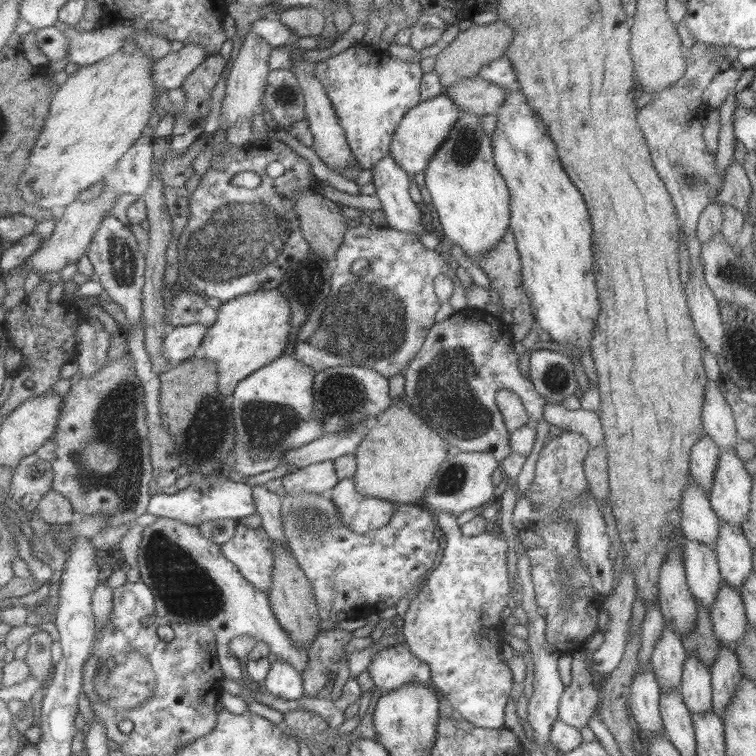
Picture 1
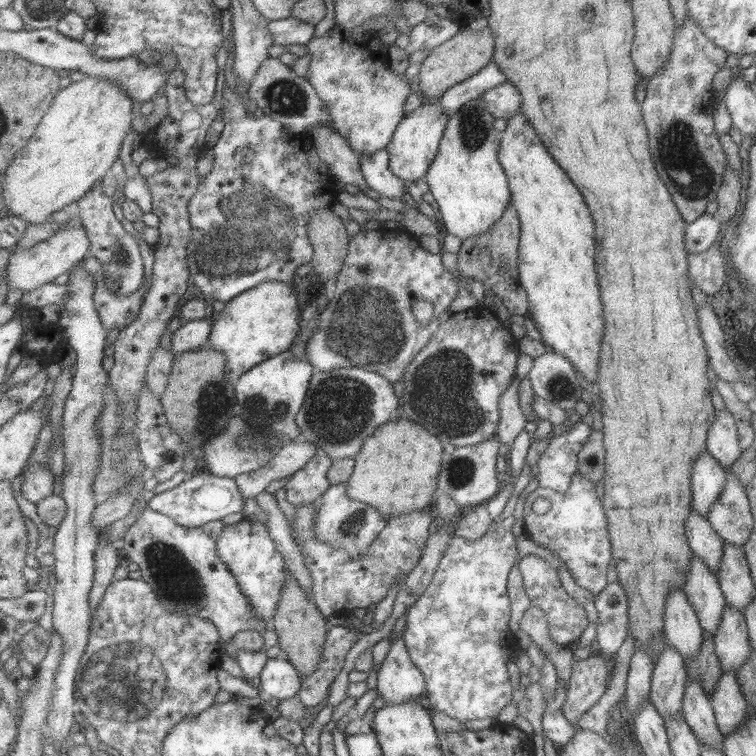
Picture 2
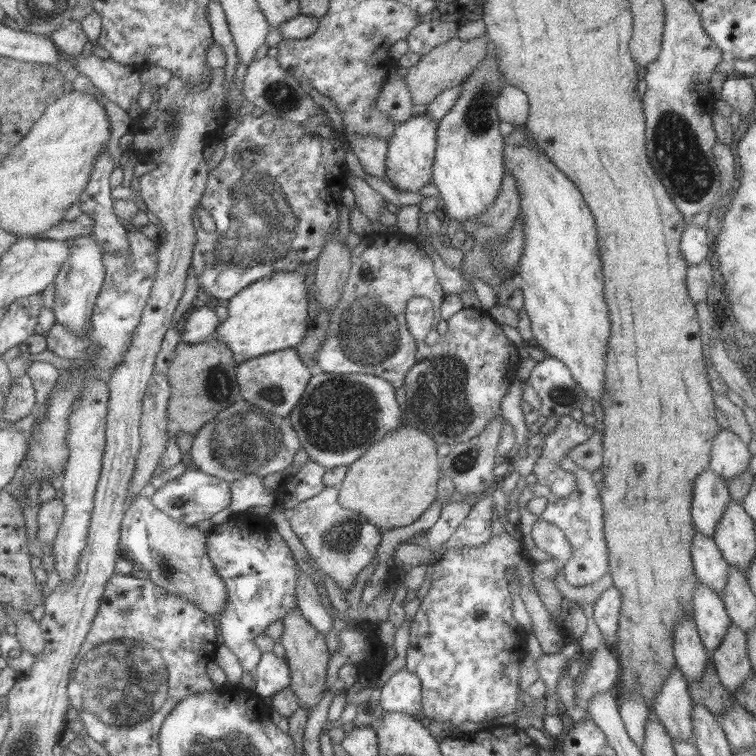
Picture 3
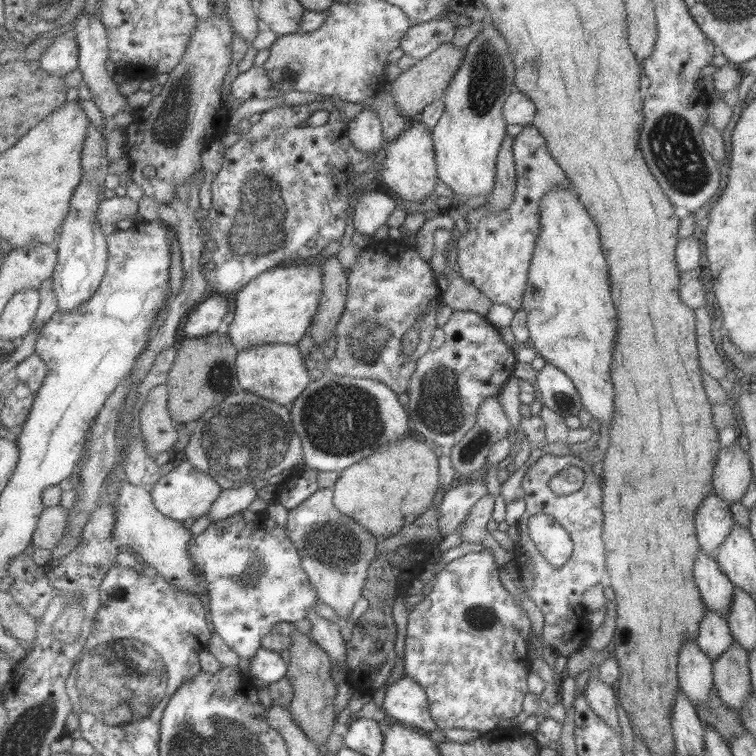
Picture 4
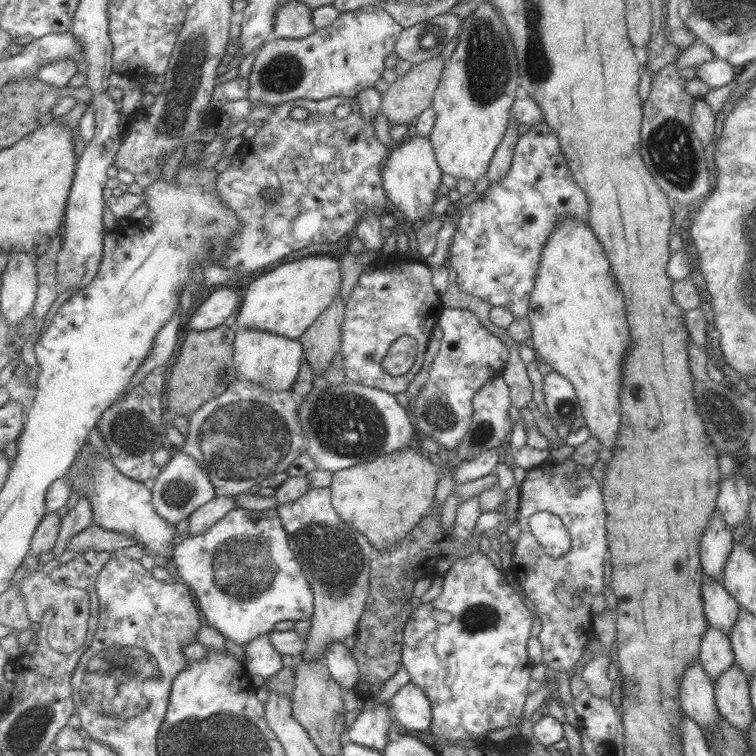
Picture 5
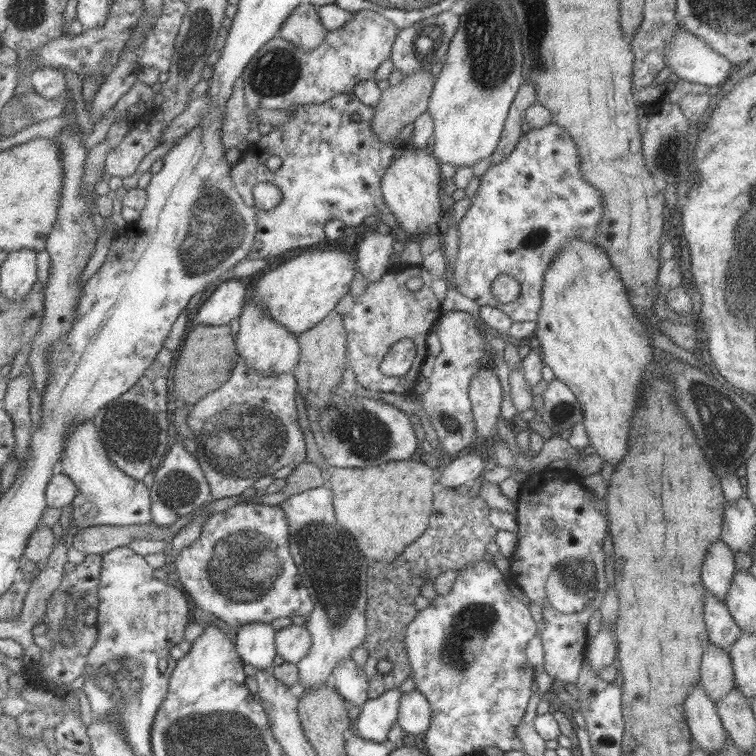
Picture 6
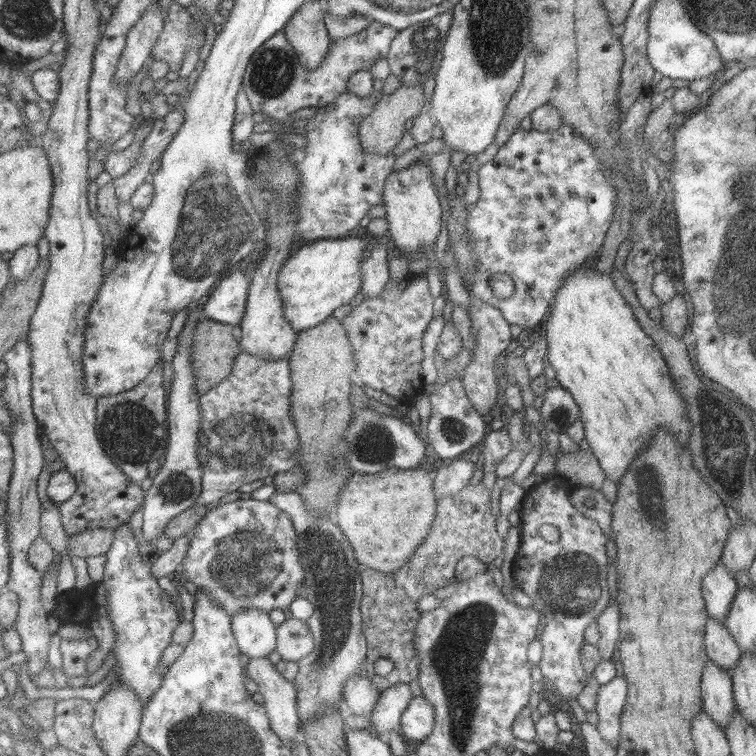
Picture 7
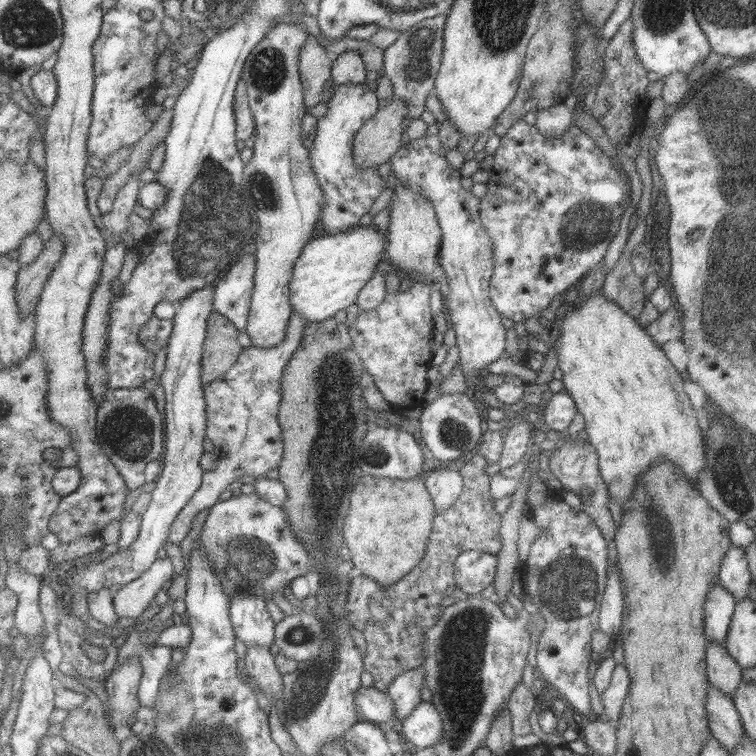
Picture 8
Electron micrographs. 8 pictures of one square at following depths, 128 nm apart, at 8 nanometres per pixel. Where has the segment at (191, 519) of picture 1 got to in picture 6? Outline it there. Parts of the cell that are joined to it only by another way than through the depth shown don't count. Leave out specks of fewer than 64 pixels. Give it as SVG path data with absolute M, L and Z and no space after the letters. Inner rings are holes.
M177 436L164 463L155 469L154 481L150 486L152 498L152 522L165 527L177 522L183 515L193 513L206 502L214 500L210 482L204 473L202 463Z

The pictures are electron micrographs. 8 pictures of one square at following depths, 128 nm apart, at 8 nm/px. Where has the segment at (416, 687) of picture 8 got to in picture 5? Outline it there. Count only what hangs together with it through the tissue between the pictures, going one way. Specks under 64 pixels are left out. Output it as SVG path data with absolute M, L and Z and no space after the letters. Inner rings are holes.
M365 699L361 713L347 729L353 742L374 748L381 752L388 743L387 728L391 724L391 710L384 703L375 704L373 699Z

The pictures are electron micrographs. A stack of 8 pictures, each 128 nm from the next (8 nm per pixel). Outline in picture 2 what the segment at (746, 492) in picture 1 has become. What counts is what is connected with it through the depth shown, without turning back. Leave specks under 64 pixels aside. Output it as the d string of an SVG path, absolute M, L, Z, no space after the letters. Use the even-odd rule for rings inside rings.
M729 468L726 469L725 488L720 492L719 498L710 506L706 519L724 544L742 547L751 534L753 519L748 505L748 498L744 488L739 485L737 477L729 475Z

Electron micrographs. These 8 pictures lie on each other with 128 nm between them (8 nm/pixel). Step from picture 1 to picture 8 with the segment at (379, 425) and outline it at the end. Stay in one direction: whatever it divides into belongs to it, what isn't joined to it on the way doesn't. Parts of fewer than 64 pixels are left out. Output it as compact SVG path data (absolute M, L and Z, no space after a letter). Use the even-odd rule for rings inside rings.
M365 473L359 481L359 486L355 488L351 516L348 514L346 526L344 526L345 546L351 554L356 573L371 578L371 581L375 581L381 589L387 589L401 581L401 578L422 560L426 552L435 512L433 512L430 493L422 480L423 478L391 480L390 478L369 476Z

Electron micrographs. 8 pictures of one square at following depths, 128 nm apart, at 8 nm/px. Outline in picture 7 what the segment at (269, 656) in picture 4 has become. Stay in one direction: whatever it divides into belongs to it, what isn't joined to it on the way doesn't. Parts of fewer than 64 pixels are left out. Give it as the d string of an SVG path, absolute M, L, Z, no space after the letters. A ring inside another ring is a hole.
M241 609L234 614L232 626L240 649L250 659L267 657L278 647L278 624L266 610Z

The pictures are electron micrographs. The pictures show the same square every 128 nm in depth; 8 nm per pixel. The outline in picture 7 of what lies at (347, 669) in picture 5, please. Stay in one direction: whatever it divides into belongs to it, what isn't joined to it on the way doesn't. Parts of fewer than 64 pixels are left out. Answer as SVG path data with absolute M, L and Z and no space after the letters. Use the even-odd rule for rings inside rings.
M356 674L346 684L344 702L353 711L353 714L369 716L372 708L375 708L380 692L367 678Z

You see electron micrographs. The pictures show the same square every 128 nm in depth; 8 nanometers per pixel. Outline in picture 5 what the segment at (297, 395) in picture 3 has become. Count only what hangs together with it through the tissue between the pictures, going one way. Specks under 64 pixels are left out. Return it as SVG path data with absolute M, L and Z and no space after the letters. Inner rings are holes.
M265 330L236 331L234 360L238 374L267 388L267 390L291 391L297 382L301 364L303 364L304 345L300 340L291 340L281 334L265 332Z

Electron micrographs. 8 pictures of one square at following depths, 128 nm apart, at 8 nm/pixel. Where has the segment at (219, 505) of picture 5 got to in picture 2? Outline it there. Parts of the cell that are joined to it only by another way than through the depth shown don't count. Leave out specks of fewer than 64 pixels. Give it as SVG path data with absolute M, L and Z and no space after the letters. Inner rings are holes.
M296 441L285 444L274 460L264 468L242 474L236 478L239 490L244 498L255 498L267 490L273 480L281 480L292 476L311 459L323 453L315 442Z

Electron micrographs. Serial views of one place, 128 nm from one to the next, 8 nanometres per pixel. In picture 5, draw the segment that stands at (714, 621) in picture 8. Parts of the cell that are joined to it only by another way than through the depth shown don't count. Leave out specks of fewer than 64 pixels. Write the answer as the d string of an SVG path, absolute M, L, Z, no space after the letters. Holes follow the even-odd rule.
M716 511L709 519L703 536L699 539L699 556L702 574L721 582L724 564L733 546L729 528Z

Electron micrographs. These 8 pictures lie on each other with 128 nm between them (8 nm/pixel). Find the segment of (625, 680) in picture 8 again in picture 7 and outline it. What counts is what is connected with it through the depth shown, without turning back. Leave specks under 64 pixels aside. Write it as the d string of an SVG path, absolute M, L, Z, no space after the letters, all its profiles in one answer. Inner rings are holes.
M614 676L607 684L601 684L596 695L595 712L598 716L598 733L610 743L619 738L620 716L626 701L627 684L623 676Z

